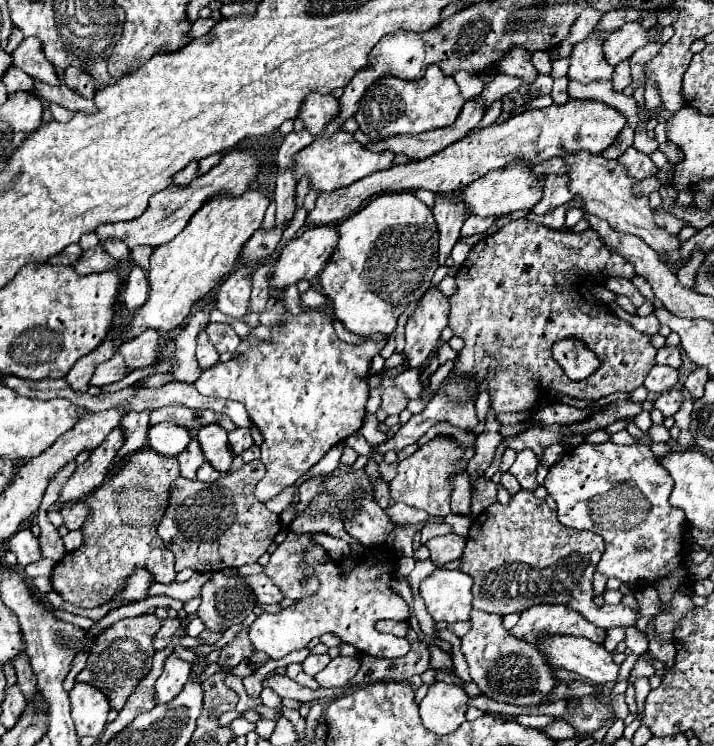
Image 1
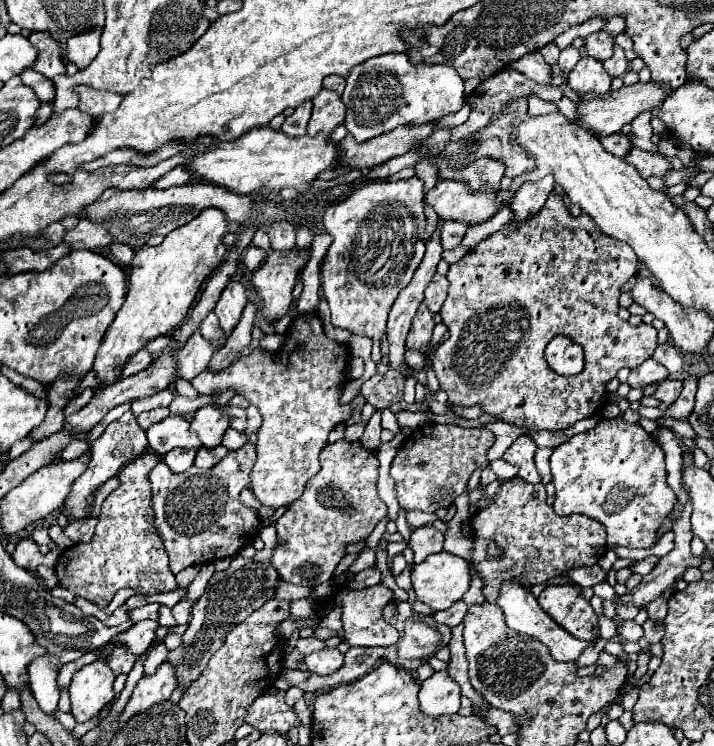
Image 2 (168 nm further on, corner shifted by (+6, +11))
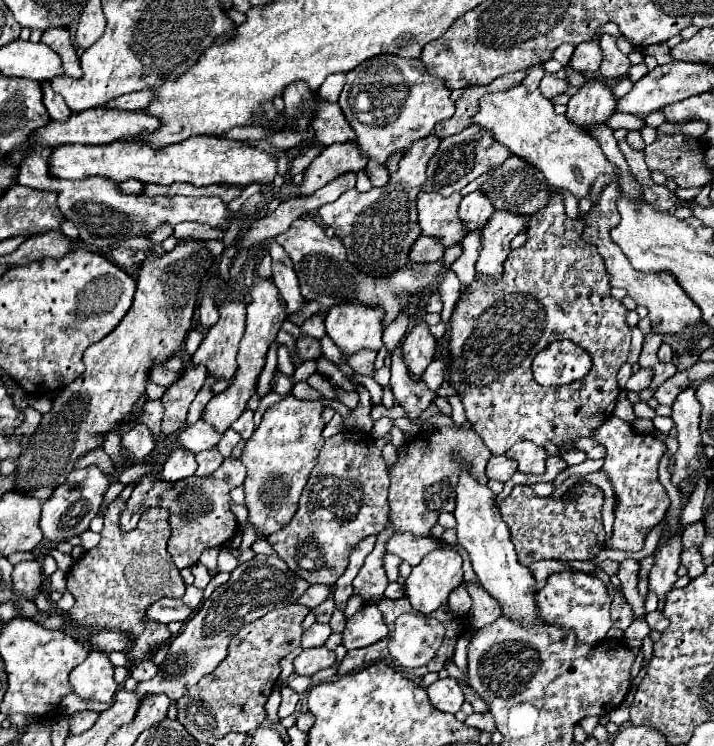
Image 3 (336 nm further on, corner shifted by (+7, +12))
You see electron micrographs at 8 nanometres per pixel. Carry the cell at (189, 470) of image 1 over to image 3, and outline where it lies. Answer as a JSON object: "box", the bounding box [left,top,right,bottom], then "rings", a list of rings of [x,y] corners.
{"box":[161,448,197,482],"rings":[[[173,448],[167,454],[167,460],[161,470],[161,478],[167,482],[177,482],[177,480],[189,478],[191,474],[195,474],[195,470],[197,470],[195,454],[185,448]]]}

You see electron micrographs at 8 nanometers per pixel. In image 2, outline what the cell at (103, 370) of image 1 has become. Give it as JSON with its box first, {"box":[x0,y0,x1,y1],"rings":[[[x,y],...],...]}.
{"box":[122,349,154,375],"rings":[[[142,349],[142,351],[138,351],[138,353],[126,363],[122,375],[136,375],[136,373],[140,373],[142,369],[148,369],[152,363],[154,363],[154,355],[152,355],[148,349]]]}

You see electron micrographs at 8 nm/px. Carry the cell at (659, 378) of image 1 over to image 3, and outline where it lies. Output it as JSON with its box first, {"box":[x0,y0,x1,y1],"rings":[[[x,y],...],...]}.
{"box":[625,368,653,392],"rings":[[[641,368],[639,372],[631,374],[631,378],[627,380],[625,388],[633,390],[633,392],[641,392],[651,384],[651,378],[653,378],[653,370],[651,368]]]}

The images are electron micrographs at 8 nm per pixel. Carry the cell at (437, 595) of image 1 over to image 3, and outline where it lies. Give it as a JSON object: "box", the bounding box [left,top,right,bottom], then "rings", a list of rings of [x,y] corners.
{"box":[405,550,461,616],"rings":[[[439,550],[429,552],[419,566],[413,566],[405,582],[405,594],[411,606],[427,616],[447,604],[447,596],[461,584],[461,556],[455,550]]]}

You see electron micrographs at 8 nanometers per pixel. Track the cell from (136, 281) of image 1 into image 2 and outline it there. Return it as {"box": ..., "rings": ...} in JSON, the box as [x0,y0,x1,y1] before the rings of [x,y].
{"box":[110,243,134,263],"rings":[[[112,243],[110,245],[110,253],[116,257],[118,263],[130,263],[132,257],[134,257],[134,251],[124,243]]]}

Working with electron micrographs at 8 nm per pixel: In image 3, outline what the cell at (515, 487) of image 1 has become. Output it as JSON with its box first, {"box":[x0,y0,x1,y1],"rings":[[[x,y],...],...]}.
{"box":[487,456,517,482],"rings":[[[491,456],[487,464],[487,476],[501,482],[507,482],[515,472],[517,472],[517,464],[507,456]]]}

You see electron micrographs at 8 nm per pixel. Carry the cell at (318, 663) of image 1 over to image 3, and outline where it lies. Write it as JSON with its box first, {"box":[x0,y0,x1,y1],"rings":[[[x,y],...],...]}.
{"box":[301,622,331,650],"rings":[[[315,622],[311,628],[307,628],[301,636],[301,648],[307,650],[307,648],[317,648],[317,646],[323,646],[325,640],[329,638],[331,634],[331,628],[329,624],[319,624]]]}

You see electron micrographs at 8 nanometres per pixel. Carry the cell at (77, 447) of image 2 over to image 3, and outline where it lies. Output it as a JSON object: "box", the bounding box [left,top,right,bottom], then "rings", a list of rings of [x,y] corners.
{"box":[75,447,115,474],"rings":[[[99,447],[93,451],[88,452],[87,454],[79,457],[75,461],[75,469],[83,469],[86,466],[91,464],[97,464],[105,474],[115,474],[115,468],[113,468],[113,462],[111,462],[111,458],[105,454],[105,450]]]}

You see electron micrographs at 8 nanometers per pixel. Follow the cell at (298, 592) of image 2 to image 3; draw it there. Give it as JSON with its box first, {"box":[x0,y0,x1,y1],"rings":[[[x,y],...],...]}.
{"box":[299,584,329,608],"rings":[[[311,584],[303,596],[299,596],[299,604],[307,608],[317,608],[329,594],[329,586],[325,584]]]}

